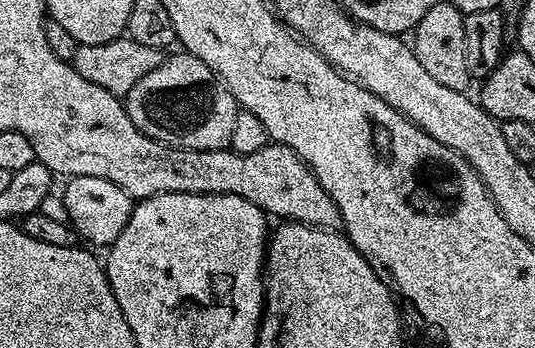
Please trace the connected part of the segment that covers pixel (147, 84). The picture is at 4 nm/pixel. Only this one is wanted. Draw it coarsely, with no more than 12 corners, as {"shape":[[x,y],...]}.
{"shape":[[199,57],[162,58],[123,96],[143,134],[222,150],[239,110]]}

